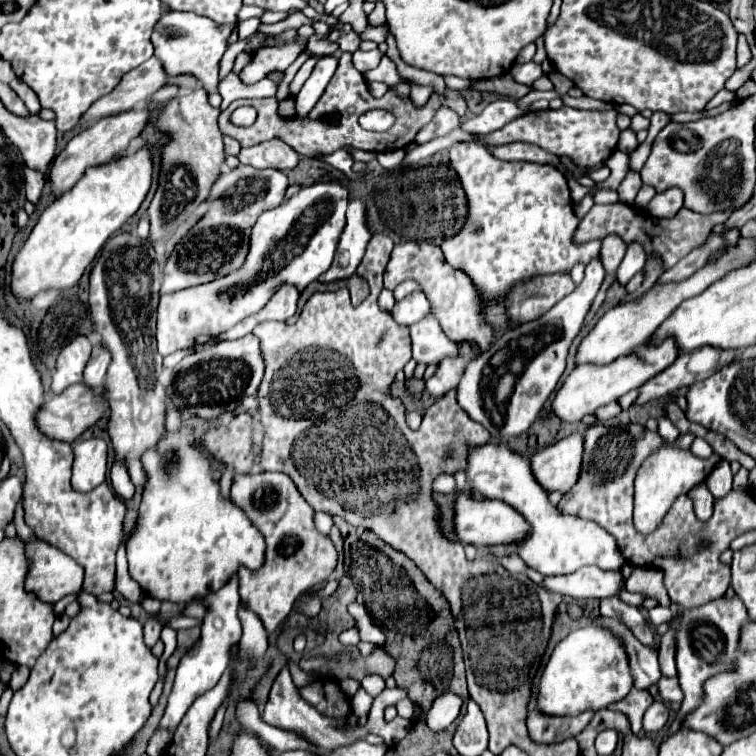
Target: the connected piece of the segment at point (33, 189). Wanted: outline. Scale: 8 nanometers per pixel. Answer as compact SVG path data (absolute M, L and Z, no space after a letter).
M23 166L23 184L25 184L25 192L27 192L27 198L37 204L39 196L41 196L41 190L45 186L45 180L43 180L43 174L39 170L33 170L29 166Z

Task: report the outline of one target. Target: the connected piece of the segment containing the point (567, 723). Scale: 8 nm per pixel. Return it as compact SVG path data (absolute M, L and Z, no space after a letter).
M537 710L527 714L527 730L529 738L537 744L557 744L567 740L569 736L577 736L593 718L593 712L579 714L575 718L553 718L545 716Z

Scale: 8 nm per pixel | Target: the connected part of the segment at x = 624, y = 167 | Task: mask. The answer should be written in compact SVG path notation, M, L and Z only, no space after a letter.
M615 150L615 152L613 152L613 158L609 158L605 164L611 168L611 176L604 182L595 184L595 186L617 190L619 182L625 178L625 174L627 174L627 170L629 170L629 156L627 156L627 152Z

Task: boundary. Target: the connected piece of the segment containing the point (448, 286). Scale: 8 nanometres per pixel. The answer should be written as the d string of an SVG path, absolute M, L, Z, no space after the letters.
M405 242L405 244L397 244L393 248L391 260L383 274L385 288L393 290L397 284L411 280L411 278L425 292L425 296L431 304L429 314L433 314L439 320L439 324L449 340L453 340L453 342L475 340L481 344L483 350L487 350L491 346L491 328L483 322L483 316L479 312L479 298L473 290L473 284L469 282L469 278L465 278L465 274L461 270L455 270L453 266L449 266L445 262L439 246L435 246L431 242Z

